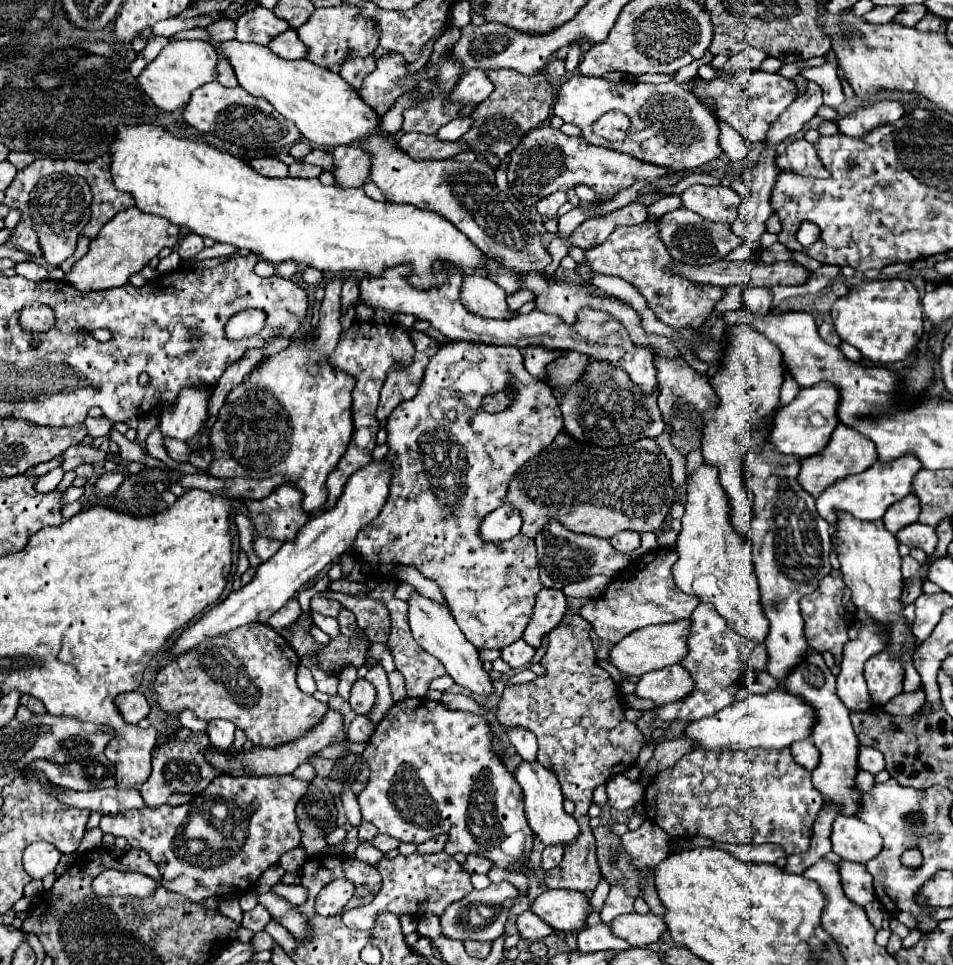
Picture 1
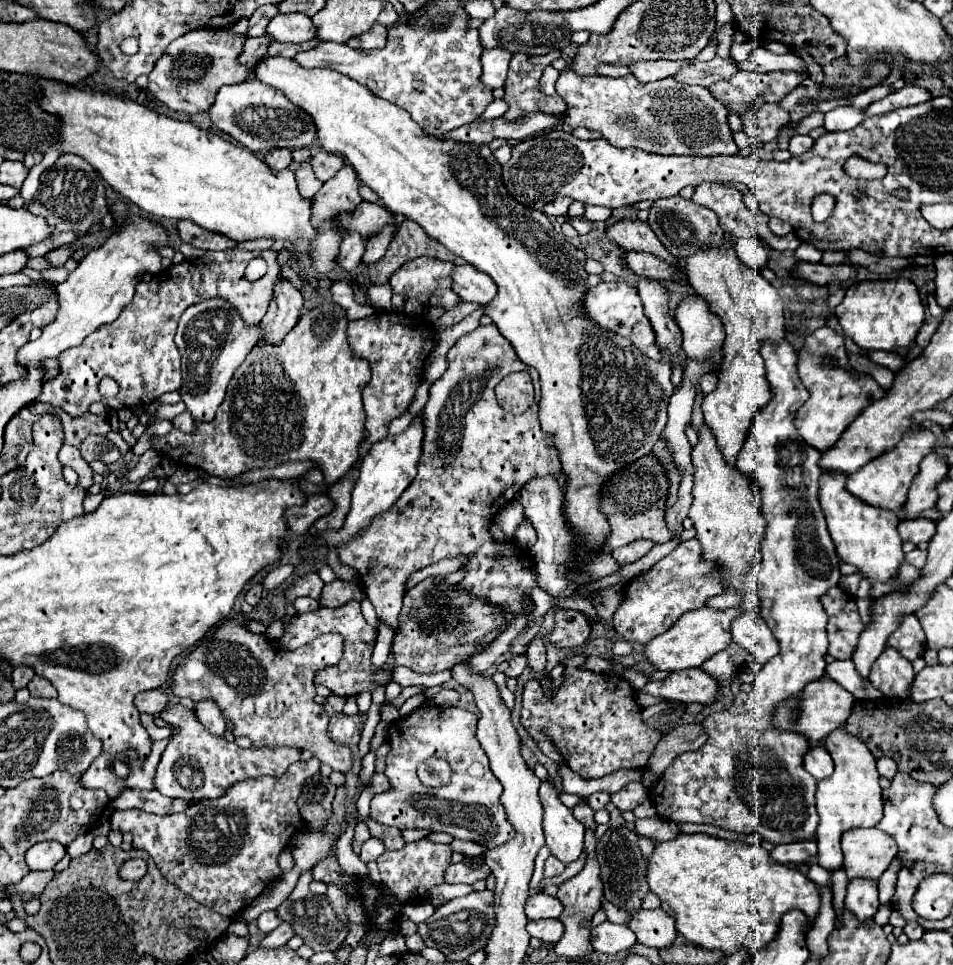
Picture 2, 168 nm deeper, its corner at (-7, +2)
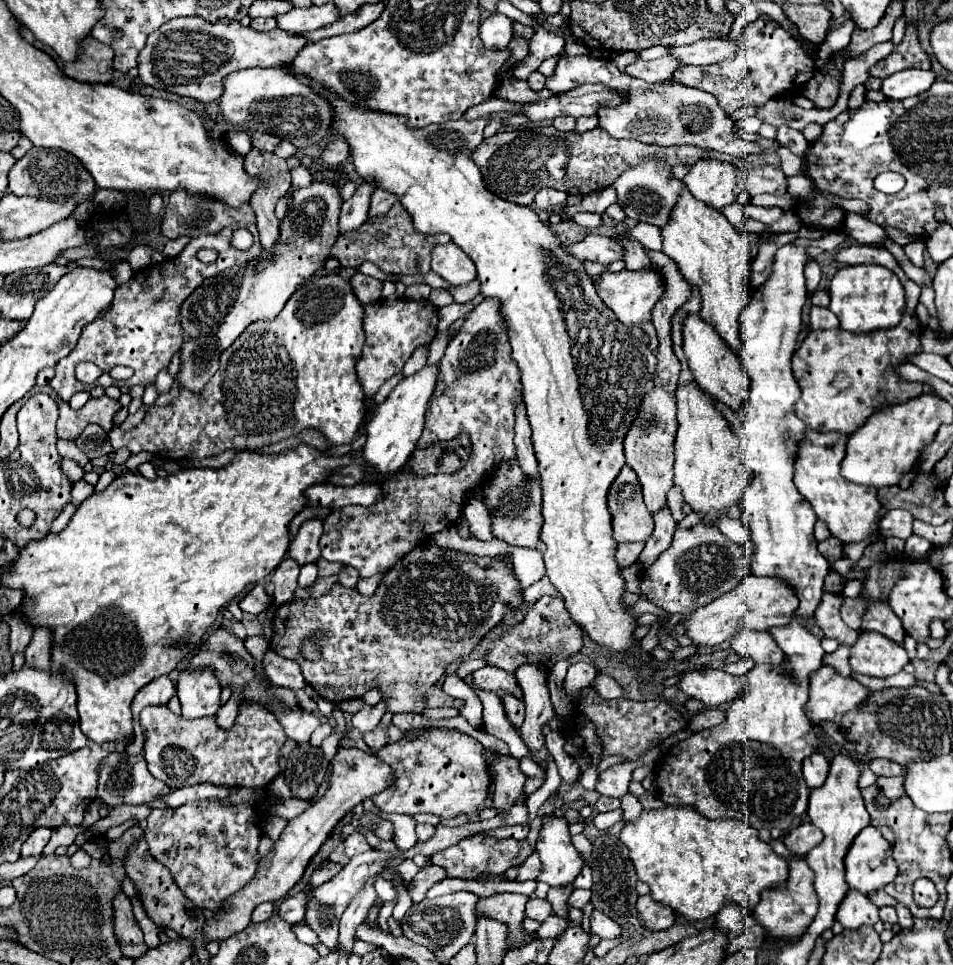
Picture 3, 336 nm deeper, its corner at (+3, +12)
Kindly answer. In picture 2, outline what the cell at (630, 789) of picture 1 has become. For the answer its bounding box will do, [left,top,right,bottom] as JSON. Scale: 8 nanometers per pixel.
[610,782,648,810]

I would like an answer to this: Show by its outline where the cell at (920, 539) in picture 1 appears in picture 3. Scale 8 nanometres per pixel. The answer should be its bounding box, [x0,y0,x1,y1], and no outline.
[880,510,914,540]

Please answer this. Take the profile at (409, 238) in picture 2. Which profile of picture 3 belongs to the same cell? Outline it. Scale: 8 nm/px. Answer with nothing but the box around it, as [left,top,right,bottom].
[332,202,450,274]

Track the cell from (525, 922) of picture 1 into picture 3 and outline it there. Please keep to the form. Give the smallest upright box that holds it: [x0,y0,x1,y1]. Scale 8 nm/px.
[526,896,552,922]

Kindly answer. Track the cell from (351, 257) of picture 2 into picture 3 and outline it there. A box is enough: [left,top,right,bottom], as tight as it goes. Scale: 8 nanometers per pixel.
[338,182,374,234]

